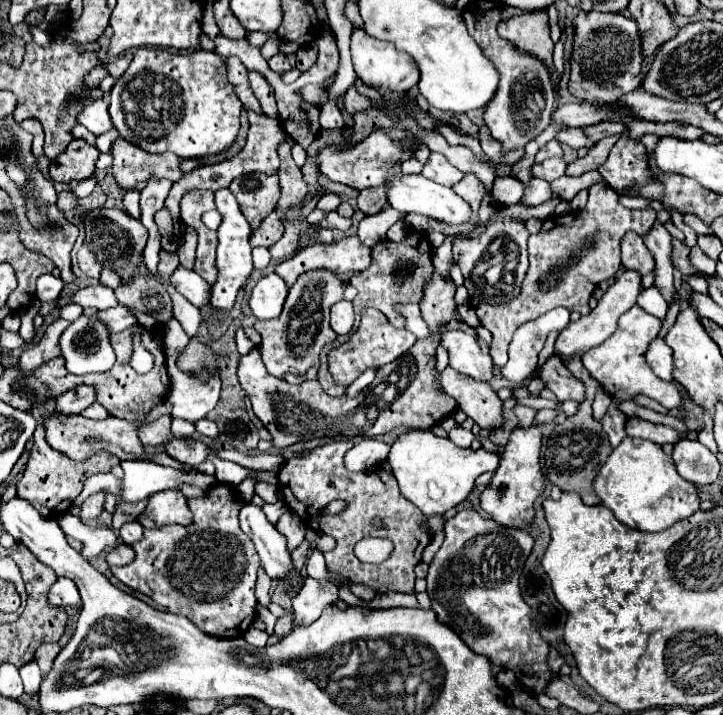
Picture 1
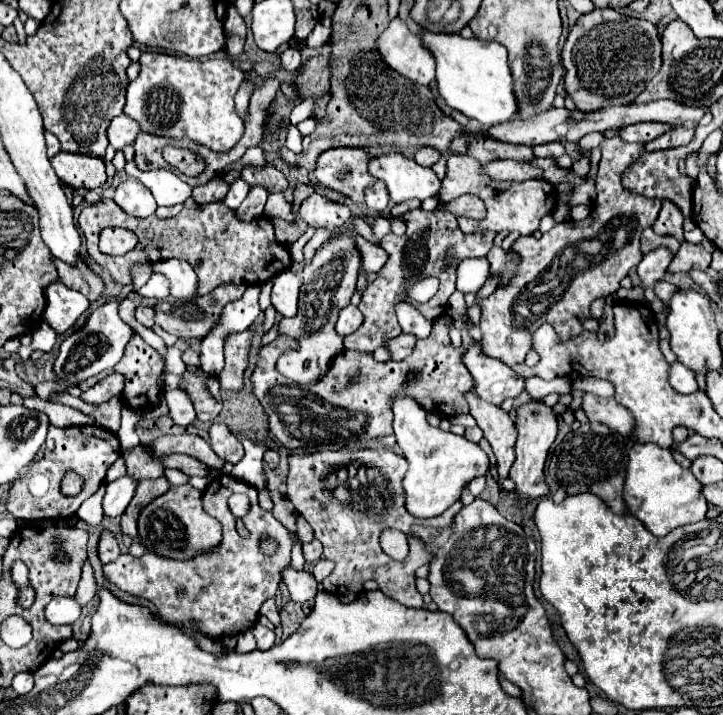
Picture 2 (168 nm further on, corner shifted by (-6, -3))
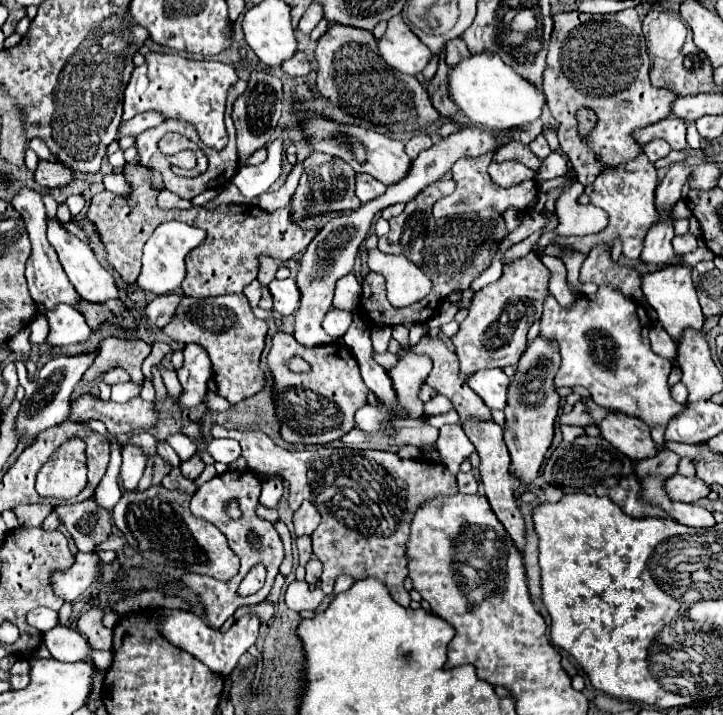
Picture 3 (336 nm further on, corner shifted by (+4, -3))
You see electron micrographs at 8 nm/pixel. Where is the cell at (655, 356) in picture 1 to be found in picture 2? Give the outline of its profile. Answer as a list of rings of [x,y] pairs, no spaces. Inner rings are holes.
[[[676,362],[672,364],[670,368],[670,384],[674,390],[678,390],[680,394],[692,394],[698,390],[698,384],[696,384],[696,378],[694,378],[694,372],[688,370],[684,364]]]

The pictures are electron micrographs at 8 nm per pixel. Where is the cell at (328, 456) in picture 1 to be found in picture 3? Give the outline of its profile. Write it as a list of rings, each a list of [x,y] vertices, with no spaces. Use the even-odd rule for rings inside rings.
[[[218,424],[212,426],[212,436],[216,438],[231,438],[241,446],[241,456],[247,462],[247,469],[258,476],[272,476],[278,474],[290,484],[288,494],[288,506],[292,510],[300,508],[302,500],[312,500],[312,504],[318,506],[318,512],[322,516],[320,526],[312,532],[312,552],[320,562],[324,562],[324,572],[320,578],[320,588],[330,594],[334,590],[334,582],[340,574],[348,574],[354,580],[364,578],[376,578],[380,580],[388,590],[390,596],[404,608],[410,604],[410,594],[404,590],[404,578],[408,574],[406,570],[406,540],[410,530],[410,520],[414,512],[426,502],[434,500],[436,496],[454,496],[458,494],[456,478],[448,472],[446,466],[424,462],[424,460],[404,460],[396,452],[388,450],[352,450],[352,448],[318,448],[316,452],[292,452],[276,446],[272,440],[266,438],[264,432],[244,431],[230,432]]]

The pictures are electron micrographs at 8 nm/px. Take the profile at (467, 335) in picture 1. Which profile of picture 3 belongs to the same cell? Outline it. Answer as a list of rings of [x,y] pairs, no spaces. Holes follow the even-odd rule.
[[[502,368],[480,370],[468,376],[468,386],[484,400],[488,408],[498,408],[498,410],[506,406],[508,384],[510,384],[510,378],[504,374]]]

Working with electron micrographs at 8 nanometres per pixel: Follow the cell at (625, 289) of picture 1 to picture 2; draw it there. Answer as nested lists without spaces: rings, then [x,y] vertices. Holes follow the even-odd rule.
[[[658,246],[656,250],[644,254],[642,262],[638,264],[638,276],[642,278],[645,299],[653,304],[652,311],[656,315],[662,313],[664,305],[652,290],[654,290],[654,284],[666,274],[672,258],[674,258],[674,254],[666,246]]]

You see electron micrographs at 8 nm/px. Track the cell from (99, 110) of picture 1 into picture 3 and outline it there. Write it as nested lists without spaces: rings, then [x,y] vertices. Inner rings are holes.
[[[144,112],[144,114],[134,116],[132,120],[122,120],[116,140],[122,140],[124,136],[138,136],[144,130],[158,126],[162,120],[164,120],[164,116],[158,112]]]

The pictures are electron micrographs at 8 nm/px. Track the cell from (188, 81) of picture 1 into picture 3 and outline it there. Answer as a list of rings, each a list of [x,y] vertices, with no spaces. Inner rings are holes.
[[[148,52],[144,58],[144,64],[134,68],[124,90],[124,120],[130,120],[138,112],[156,110],[166,120],[174,118],[192,124],[206,146],[222,150],[228,142],[224,128],[224,106],[228,88],[236,84],[236,70],[230,64],[216,60],[188,60],[162,52]]]

